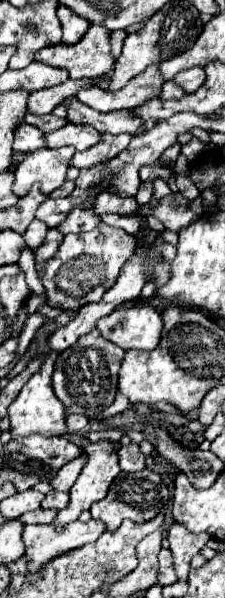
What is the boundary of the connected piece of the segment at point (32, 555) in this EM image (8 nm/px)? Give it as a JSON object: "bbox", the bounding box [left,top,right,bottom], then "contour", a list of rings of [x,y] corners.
{"bbox":[22,519,106,575],"contour":[[[90,519],[88,523],[74,521],[64,531],[54,531],[52,525],[26,525],[22,541],[26,545],[24,557],[28,559],[28,575],[40,573],[54,557],[70,553],[86,543],[96,541],[106,531],[104,523]]]}

